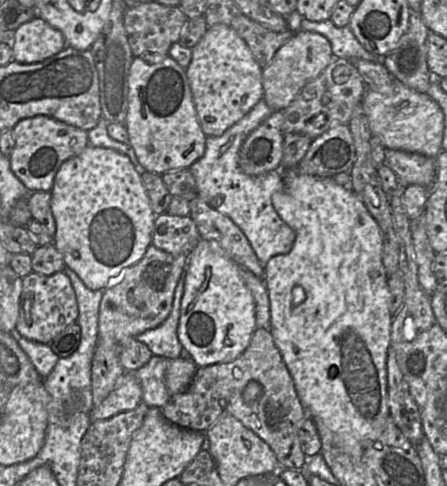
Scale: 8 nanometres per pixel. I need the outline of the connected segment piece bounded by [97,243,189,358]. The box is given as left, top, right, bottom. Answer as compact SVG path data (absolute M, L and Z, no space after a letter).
M151 243L139 262L129 267L120 278L114 280L107 288L97 289L103 290L99 308L98 340L117 346L120 358L124 340L135 338L144 331L160 325L171 311L175 288L182 273L186 272L188 258L189 255L173 255L158 249Z

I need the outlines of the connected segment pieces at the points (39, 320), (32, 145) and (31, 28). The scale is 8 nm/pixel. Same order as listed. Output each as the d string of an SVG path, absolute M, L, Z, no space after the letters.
M32 271L22 278L17 331L25 338L44 344L51 341L70 324L77 322L78 304L71 281L63 271L51 275Z
M46 115L20 120L13 128L15 146L9 156L15 176L29 192L51 191L54 177L61 164L78 155L89 145L88 132Z
M39 16L19 26L14 31L12 39L4 42L9 43L12 48L13 61L23 64L42 62L67 46L63 34Z

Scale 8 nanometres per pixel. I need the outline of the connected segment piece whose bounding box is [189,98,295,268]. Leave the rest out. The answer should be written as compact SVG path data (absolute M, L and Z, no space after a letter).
M262 98L221 136L207 136L204 155L189 167L197 183L198 196L241 229L263 268L272 257L290 252L295 232L281 219L272 205L272 195L283 189L282 169L257 176L248 175L239 166L239 151L248 135L273 112L275 111Z

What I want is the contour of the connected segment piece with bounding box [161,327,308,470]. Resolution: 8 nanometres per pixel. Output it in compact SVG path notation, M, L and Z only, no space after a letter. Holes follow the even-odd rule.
M257 327L248 347L235 360L198 367L189 387L182 393L171 395L161 409L170 423L199 432L206 432L227 412L270 446L281 468L302 470L304 466L306 454L301 446L299 429L308 413L270 329ZM251 381L261 385L261 395L255 400L245 401L243 392ZM221 399L227 401L226 407L220 406Z

